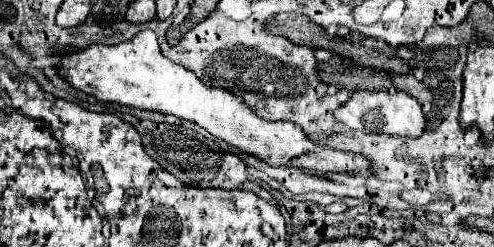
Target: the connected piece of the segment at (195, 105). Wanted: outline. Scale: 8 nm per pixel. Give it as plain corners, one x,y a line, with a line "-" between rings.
142,30
132,40
116,46
92,44
78,52
70,50
62,56
60,72
76,90
92,94
102,102
116,102
140,110
154,110
196,122
212,136
224,140
228,146
238,148
274,168
288,168
320,178
328,178
332,174
356,176
362,172
374,172
374,164
368,158
320,146
310,140
304,130
294,122
264,120
256,116
238,94
232,94
224,88
206,86
192,70
172,62
160,52
156,34
152,30

